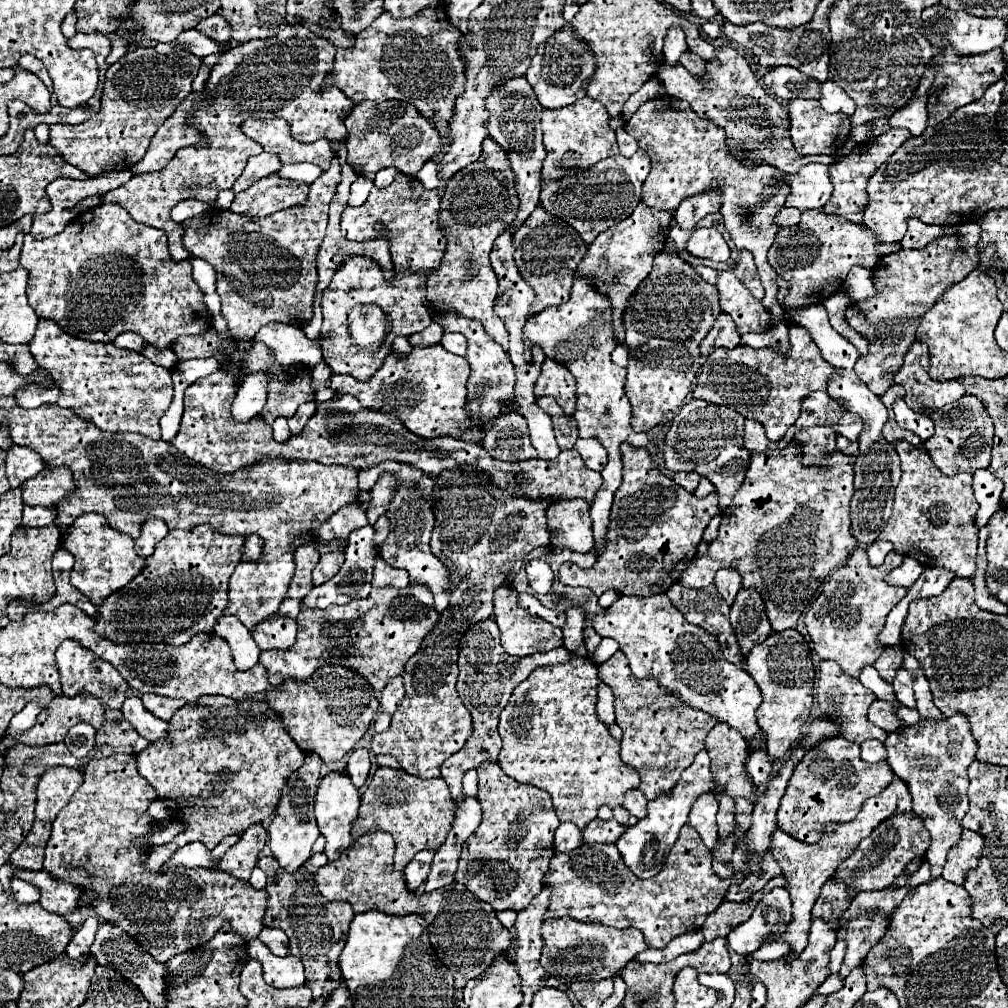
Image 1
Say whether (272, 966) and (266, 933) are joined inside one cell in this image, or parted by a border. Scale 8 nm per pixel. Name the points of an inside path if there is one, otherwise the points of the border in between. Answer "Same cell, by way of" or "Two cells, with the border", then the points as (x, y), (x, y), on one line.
Two cells, with the border (258, 938), (269, 947), (269, 950), (275, 956), (285, 957), (289, 955)

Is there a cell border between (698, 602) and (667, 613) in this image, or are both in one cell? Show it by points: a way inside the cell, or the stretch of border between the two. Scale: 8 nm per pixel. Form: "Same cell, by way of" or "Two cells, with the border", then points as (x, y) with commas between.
Two cells, with the border (665, 593), (669, 597), (671, 604), (683, 613), (687, 622), (704, 628), (718, 639), (725, 660), (737, 666), (743, 666)

